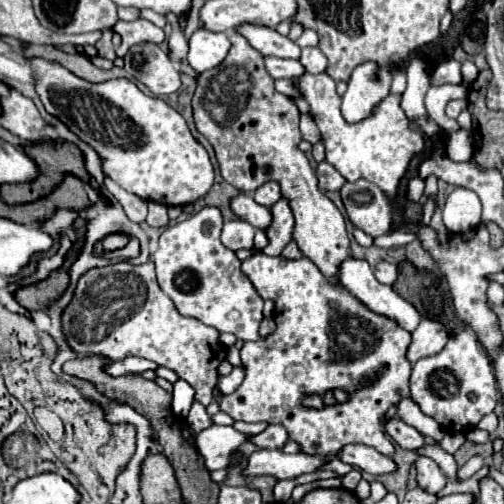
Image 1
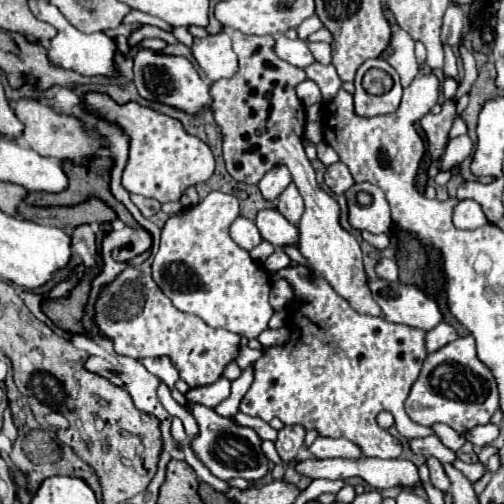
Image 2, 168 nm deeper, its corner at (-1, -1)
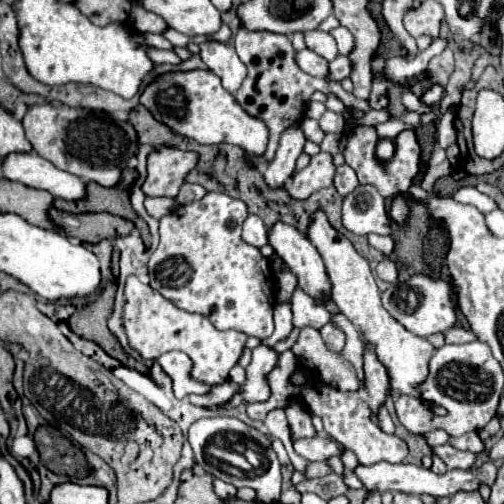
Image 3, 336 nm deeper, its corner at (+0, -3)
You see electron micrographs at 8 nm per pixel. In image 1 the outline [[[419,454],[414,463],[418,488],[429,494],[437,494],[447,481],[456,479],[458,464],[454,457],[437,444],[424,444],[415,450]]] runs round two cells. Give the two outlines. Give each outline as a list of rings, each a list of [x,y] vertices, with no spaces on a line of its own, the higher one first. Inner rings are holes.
[[[424,444],[414,452],[419,454],[418,456],[431,458],[431,460],[439,465],[439,469],[447,475],[447,478],[450,478],[450,480],[456,479],[458,464],[455,462],[454,457],[441,448],[441,446],[437,444]]]
[[[419,456],[414,465],[417,471],[416,481],[417,485],[419,485],[418,488],[429,494],[440,492],[450,479],[431,458]]]

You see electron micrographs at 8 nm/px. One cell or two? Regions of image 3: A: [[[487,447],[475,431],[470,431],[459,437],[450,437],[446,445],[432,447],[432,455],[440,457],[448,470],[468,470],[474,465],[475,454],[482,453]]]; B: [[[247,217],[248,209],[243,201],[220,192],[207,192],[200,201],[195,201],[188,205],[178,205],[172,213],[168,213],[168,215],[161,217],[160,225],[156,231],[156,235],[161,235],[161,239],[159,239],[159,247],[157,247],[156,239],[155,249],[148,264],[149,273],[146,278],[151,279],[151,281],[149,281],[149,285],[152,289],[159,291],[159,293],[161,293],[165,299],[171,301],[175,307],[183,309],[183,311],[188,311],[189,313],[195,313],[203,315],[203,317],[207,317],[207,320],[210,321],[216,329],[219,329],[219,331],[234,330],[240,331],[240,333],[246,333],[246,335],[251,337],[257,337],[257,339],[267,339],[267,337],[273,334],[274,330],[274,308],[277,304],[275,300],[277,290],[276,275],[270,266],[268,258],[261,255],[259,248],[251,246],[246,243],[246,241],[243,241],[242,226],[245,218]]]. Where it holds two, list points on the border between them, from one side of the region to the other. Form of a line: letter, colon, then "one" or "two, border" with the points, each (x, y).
A: two, border (448, 442), (457, 448), (474, 454)
B: one

